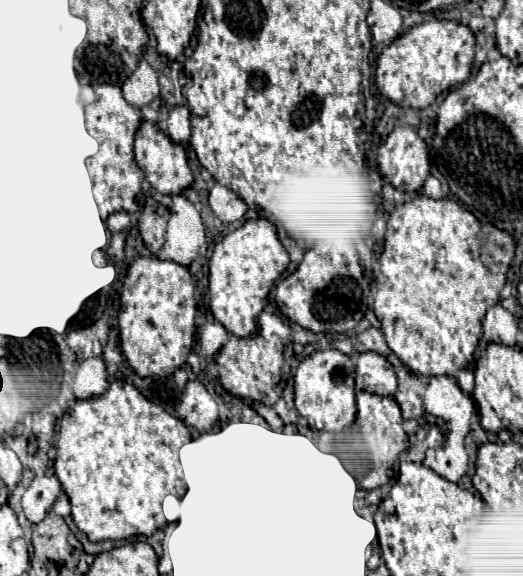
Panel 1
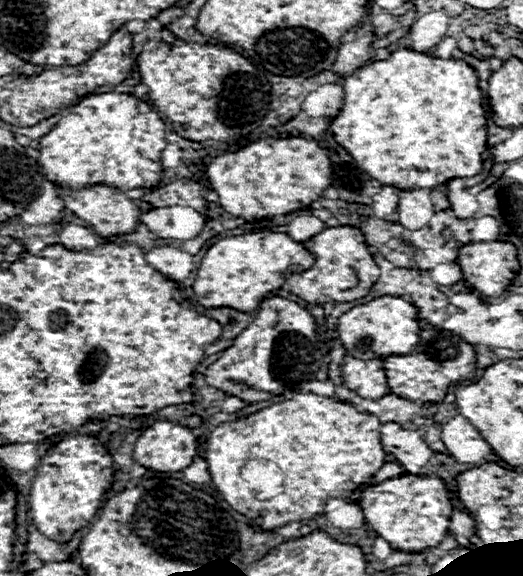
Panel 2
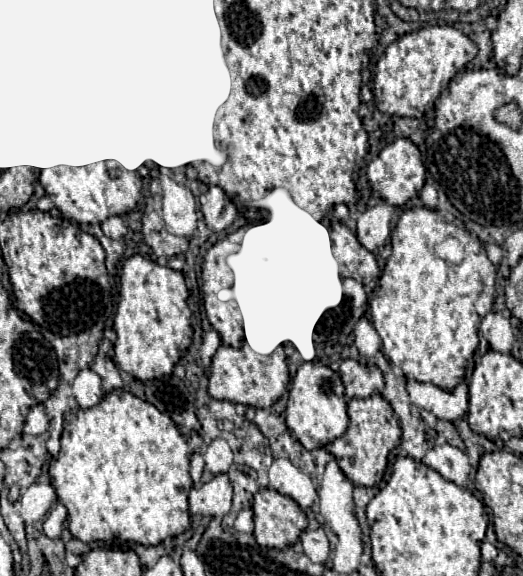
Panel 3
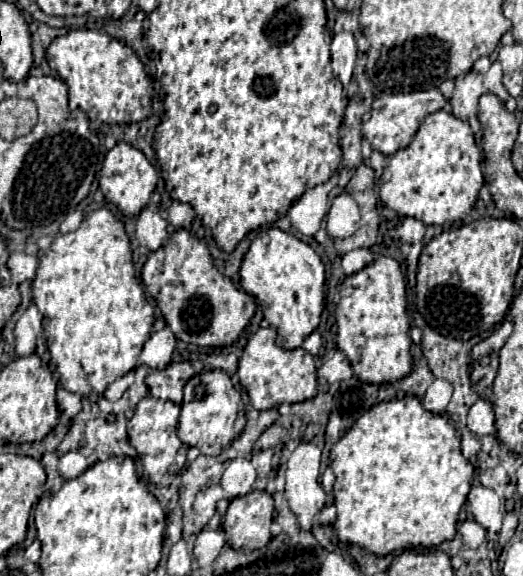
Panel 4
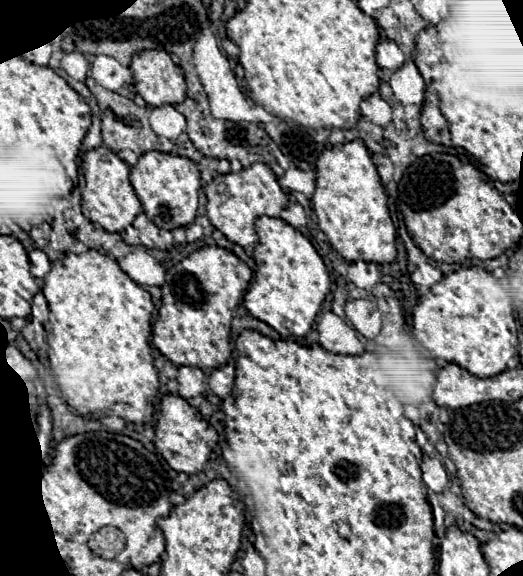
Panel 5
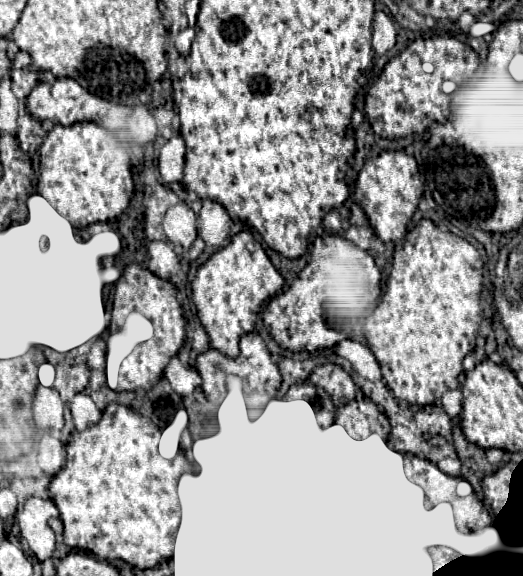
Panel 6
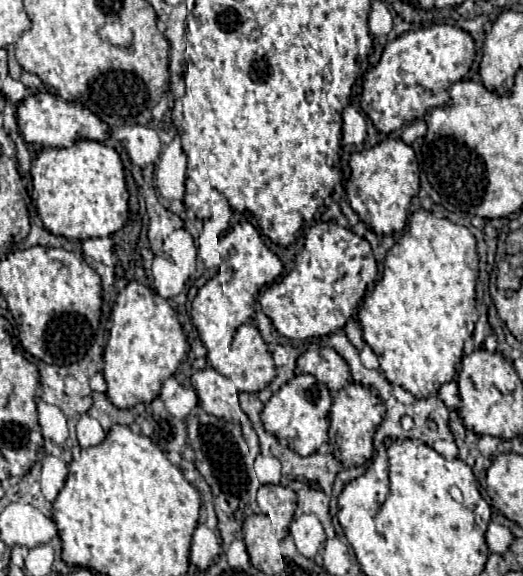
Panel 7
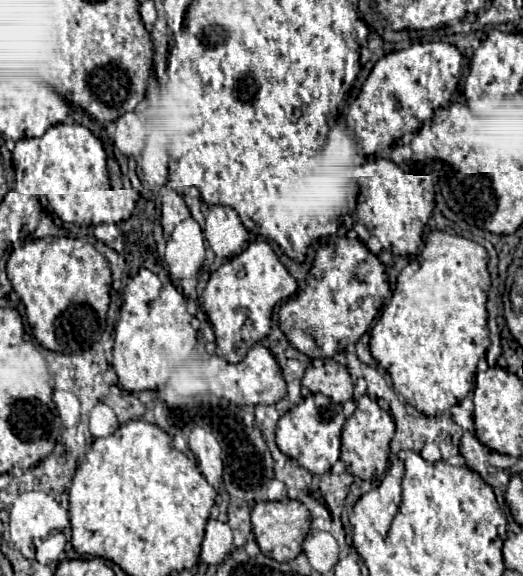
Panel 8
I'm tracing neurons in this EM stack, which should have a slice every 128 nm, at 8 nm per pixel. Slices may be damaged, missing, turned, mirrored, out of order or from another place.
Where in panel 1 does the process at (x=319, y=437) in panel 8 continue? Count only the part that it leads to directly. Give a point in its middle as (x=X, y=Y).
(x=325, y=385)

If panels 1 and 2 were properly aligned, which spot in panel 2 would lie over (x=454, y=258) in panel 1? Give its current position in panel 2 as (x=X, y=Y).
(x=265, y=483)

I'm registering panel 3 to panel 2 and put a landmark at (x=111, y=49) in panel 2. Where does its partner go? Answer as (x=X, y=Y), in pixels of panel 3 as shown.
(x=0, y=183)

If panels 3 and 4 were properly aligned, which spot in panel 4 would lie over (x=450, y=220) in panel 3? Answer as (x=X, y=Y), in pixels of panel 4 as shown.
(x=72, y=220)

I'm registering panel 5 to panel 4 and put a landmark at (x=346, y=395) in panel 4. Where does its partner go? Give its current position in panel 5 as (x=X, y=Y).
(x=296, y=155)

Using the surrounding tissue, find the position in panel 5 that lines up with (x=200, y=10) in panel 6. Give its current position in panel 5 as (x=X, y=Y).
(x=431, y=517)

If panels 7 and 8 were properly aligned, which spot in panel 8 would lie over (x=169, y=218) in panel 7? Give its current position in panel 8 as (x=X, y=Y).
(x=181, y=203)

